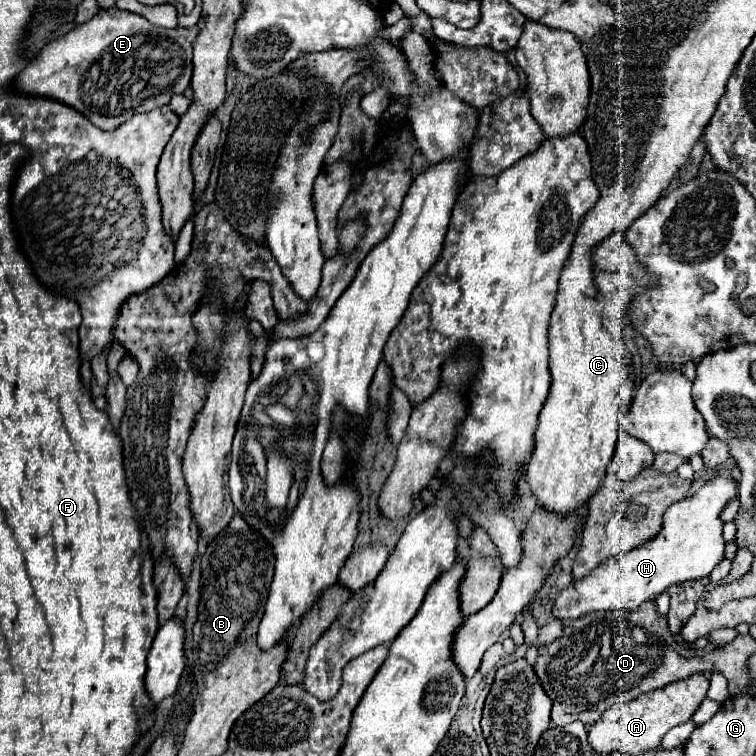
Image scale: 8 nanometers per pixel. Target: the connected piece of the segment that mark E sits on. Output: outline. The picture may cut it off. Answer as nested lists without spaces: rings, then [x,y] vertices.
[[[106,8],[100,10],[92,20],[78,24],[74,30],[70,30],[66,36],[46,44],[42,52],[24,68],[20,74],[20,80],[16,80],[16,88],[20,92],[36,92],[38,96],[52,96],[54,100],[64,100],[64,104],[76,106],[78,112],[82,112],[94,126],[100,130],[114,130],[122,122],[128,120],[128,116],[116,116],[116,108],[122,106],[124,96],[128,96],[128,82],[120,84],[120,76],[126,70],[136,70],[136,76],[142,78],[148,88],[154,88],[156,96],[146,98],[140,106],[136,106],[136,112],[148,112],[156,106],[164,106],[170,102],[174,94],[182,94],[190,86],[192,76],[192,42],[196,40],[200,28],[178,28],[178,30],[156,30],[142,14],[120,10],[120,8]]]

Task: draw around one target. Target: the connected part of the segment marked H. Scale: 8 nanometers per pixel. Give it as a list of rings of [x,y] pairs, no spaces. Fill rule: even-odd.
[[[716,476],[708,480],[694,496],[674,502],[664,512],[664,524],[658,536],[630,552],[618,554],[600,566],[596,566],[582,580],[574,580],[572,586],[556,596],[552,614],[560,620],[580,618],[594,610],[636,610],[642,602],[654,600],[668,586],[688,580],[706,578],[714,566],[724,558],[724,534],[722,534],[722,510],[736,498],[738,484],[732,478]]]

